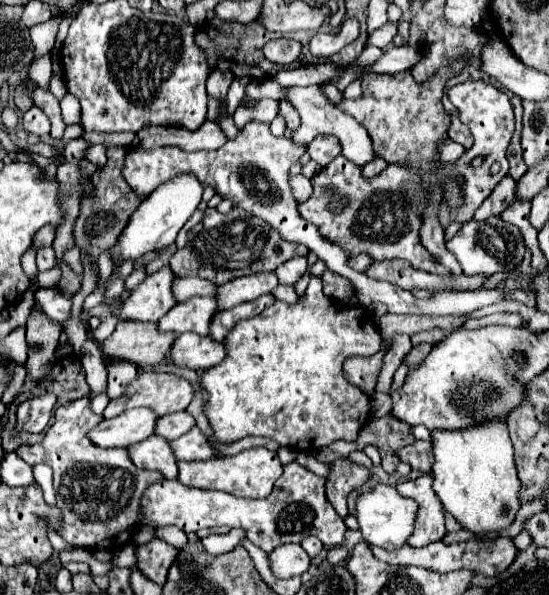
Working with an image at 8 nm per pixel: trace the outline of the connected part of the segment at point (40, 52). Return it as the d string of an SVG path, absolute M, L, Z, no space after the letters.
M51 20L51 22L43 22L29 29L33 46L35 46L35 60L51 52L55 34L57 34L57 26L59 26L59 20Z

